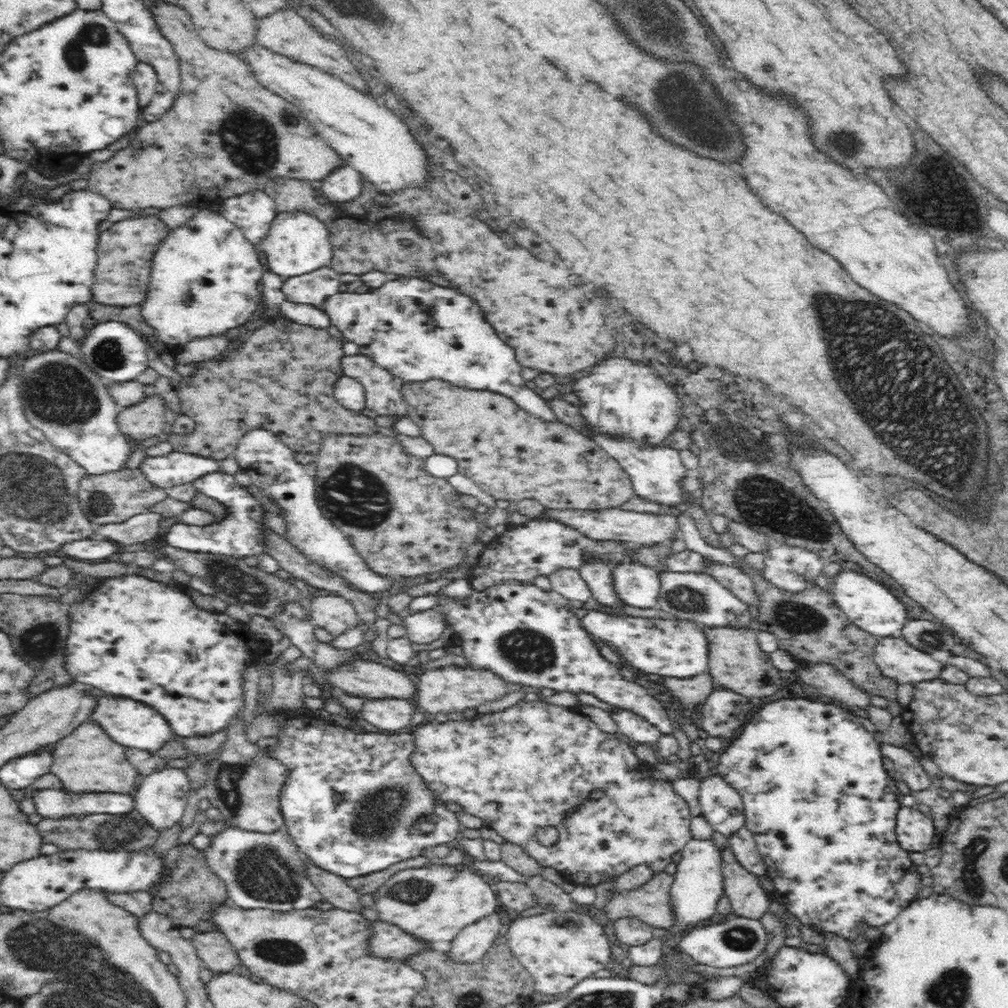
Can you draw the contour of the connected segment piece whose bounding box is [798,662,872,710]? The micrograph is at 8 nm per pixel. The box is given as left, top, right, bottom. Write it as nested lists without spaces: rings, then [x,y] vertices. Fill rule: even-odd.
[[[820,662],[820,664],[806,664],[800,666],[800,682],[814,686],[816,690],[820,690],[820,694],[838,700],[844,706],[852,706],[852,708],[862,708],[866,710],[866,706],[870,706],[870,696],[866,692],[860,690],[860,686],[856,686],[848,676],[844,676],[836,666]]]

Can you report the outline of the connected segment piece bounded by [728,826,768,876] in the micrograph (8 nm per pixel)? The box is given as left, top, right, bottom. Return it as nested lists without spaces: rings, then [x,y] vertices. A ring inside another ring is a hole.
[[[746,826],[740,828],[738,832],[734,832],[732,836],[728,836],[728,846],[744,870],[748,870],[754,876],[768,874],[768,866],[764,862],[764,856],[758,850],[758,844],[756,844],[752,832]]]

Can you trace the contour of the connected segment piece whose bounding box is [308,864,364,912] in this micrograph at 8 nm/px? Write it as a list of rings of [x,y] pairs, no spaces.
[[[314,864],[308,866],[308,872],[310,872],[310,880],[324,894],[324,902],[330,902],[336,908],[342,908],[348,912],[358,912],[364,908],[360,902],[360,892],[356,888],[352,888],[346,882],[346,878],[336,876],[332,872],[326,872],[322,868],[316,868]]]

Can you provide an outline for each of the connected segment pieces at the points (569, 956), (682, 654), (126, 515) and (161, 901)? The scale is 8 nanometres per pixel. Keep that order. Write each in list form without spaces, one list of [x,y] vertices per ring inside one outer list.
[[[548,912],[528,918],[510,916],[504,932],[504,940],[520,960],[520,966],[530,980],[536,982],[536,992],[560,998],[564,998],[574,986],[582,984],[582,980],[592,978],[592,974],[608,966],[612,960],[608,938],[608,926],[578,912]]]
[[[590,610],[582,620],[580,628],[592,636],[606,640],[612,648],[640,672],[658,674],[660,678],[694,678],[710,670],[710,642],[694,622],[686,620],[654,620],[654,618],[628,618],[610,614],[606,610]]]
[[[126,468],[122,472],[114,472],[106,476],[84,476],[84,480],[80,482],[80,492],[78,492],[80,510],[84,512],[84,516],[90,520],[94,528],[104,526],[104,524],[126,522],[136,514],[148,512],[150,508],[154,508],[154,504],[166,498],[168,498],[168,492],[160,488],[158,484],[150,482],[140,468],[138,470]]]
[[[186,844],[182,854],[178,856],[174,876],[164,884],[164,888],[160,888],[154,894],[154,912],[170,918],[170,922],[176,924],[178,928],[188,926],[198,934],[210,934],[210,932],[220,932],[216,922],[212,922],[214,912],[220,906],[234,908],[234,902],[228,894],[226,884],[206,868],[202,860],[202,850],[196,850],[194,846]]]

